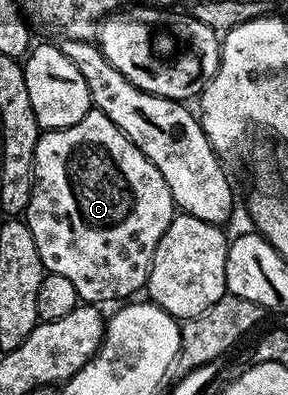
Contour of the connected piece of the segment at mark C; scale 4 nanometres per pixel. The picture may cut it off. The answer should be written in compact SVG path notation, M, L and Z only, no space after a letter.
M90 108L89 113L83 115L83 119L79 119L79 123L75 123L71 127L42 132L41 137L37 140L33 190L31 191L29 205L25 208L23 214L23 220L25 226L31 231L31 239L35 239L35 247L39 251L42 270L45 273L63 275L63 279L68 279L75 286L78 298L82 302L102 303L101 301L117 301L116 303L121 303L137 295L132 295L132 293L139 291L141 293L146 288L146 281L149 269L152 267L155 249L159 246L159 241L162 239L164 232L167 231L168 225L172 223L174 216L175 206L171 199L171 191L167 191L167 183L163 183L163 175L159 175L157 168L144 157L142 151L139 151L135 143L107 115L101 113L97 108Z

